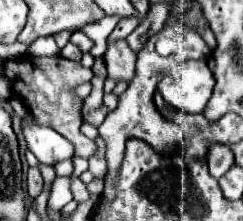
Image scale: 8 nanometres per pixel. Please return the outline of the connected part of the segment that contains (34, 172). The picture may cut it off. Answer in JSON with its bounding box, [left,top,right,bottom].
[27,167,43,199]

